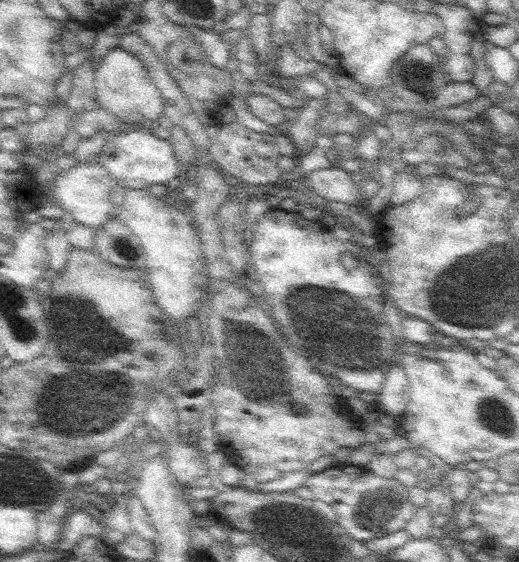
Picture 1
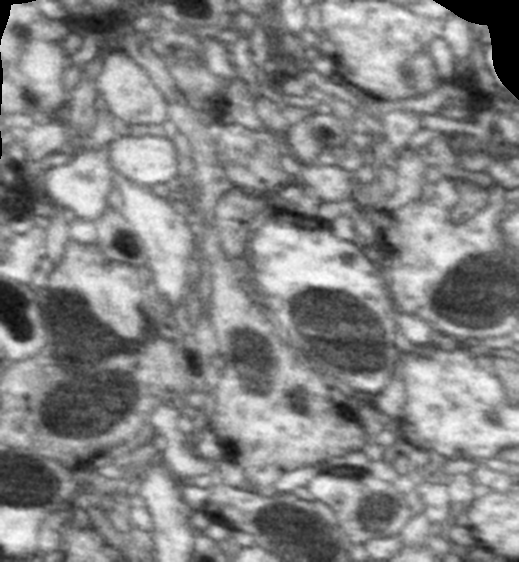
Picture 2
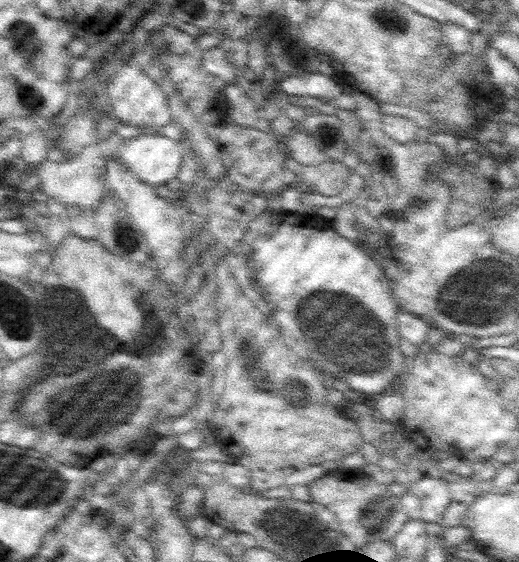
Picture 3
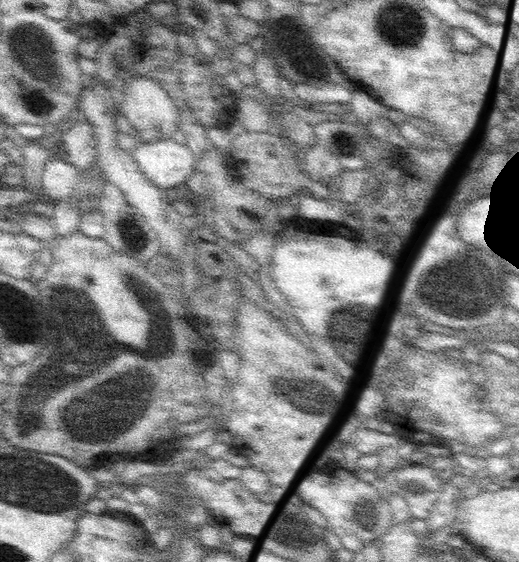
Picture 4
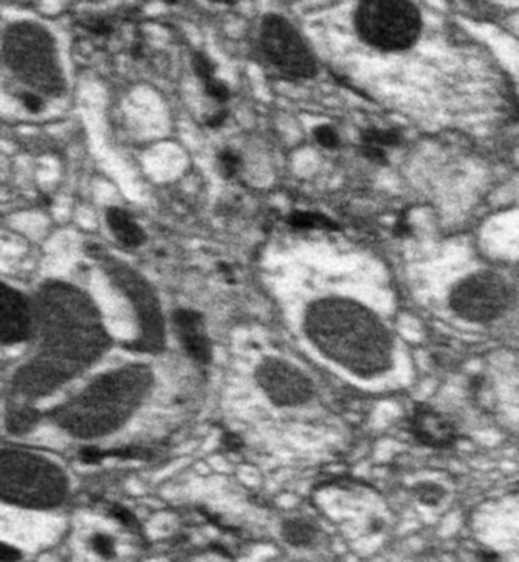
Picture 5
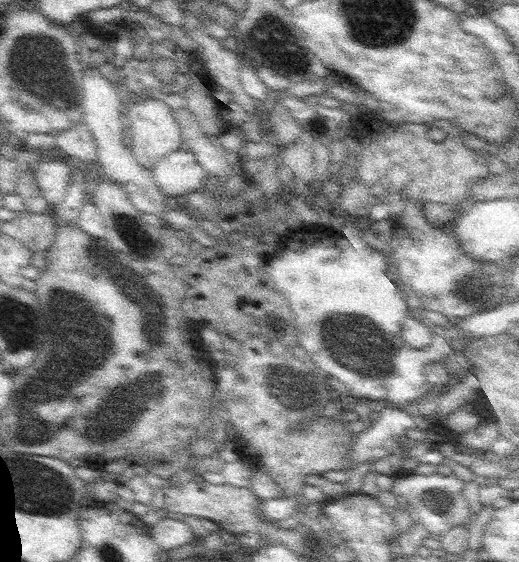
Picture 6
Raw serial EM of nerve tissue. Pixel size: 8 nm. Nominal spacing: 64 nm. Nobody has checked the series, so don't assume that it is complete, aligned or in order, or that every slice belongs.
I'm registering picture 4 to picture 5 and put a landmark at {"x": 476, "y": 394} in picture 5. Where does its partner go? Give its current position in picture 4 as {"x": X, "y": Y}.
{"x": 466, "y": 390}

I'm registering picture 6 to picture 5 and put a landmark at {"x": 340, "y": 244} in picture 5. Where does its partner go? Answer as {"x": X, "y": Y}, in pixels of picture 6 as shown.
{"x": 348, "y": 253}

